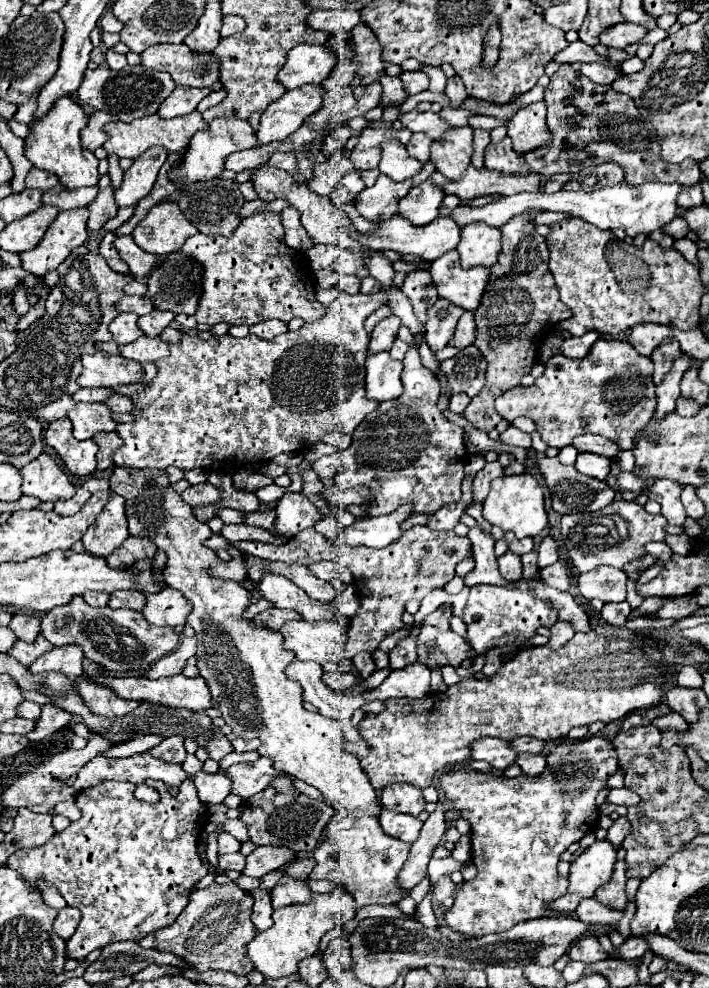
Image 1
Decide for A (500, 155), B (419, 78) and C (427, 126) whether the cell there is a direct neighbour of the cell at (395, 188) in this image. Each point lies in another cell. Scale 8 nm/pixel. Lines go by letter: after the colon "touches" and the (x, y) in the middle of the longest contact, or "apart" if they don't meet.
A: apart
B: apart
C: apart

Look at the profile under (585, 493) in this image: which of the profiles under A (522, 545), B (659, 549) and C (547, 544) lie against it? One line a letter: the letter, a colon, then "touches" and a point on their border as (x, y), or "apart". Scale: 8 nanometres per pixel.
A: apart
B: apart
C: apart

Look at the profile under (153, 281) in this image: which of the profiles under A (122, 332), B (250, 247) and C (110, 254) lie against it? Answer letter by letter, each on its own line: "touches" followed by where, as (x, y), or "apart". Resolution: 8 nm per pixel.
A: apart
B: touches (201, 278)
C: apart

